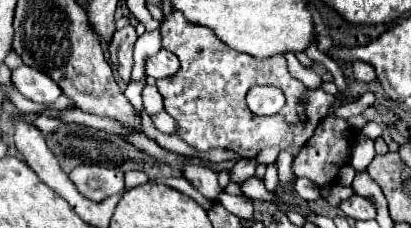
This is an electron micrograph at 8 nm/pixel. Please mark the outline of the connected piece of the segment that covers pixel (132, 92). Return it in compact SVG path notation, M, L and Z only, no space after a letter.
M143 79L143 81L131 81L129 85L127 85L127 91L125 91L125 95L127 95L127 99L133 103L133 107L137 109L137 113L143 113L143 103L141 103L141 91L143 91L143 87L147 85L147 81Z

